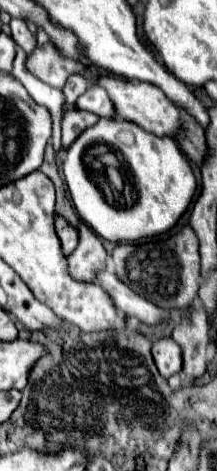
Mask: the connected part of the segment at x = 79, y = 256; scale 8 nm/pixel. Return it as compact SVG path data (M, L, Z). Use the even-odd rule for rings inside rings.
M81 223L79 225L79 245L67 257L69 275L75 281L93 283L95 271L107 267L105 261L107 261L107 251L105 251L101 239L95 235L95 231L91 231L91 227Z

